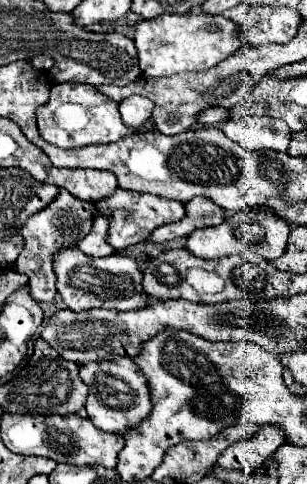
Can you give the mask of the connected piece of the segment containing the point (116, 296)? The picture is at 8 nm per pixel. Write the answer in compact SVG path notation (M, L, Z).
M79 248L59 250L55 254L57 292L73 312L91 308L115 308L115 310L139 310L147 306L147 294L141 286L141 270L131 256L111 254L107 258L93 258Z

